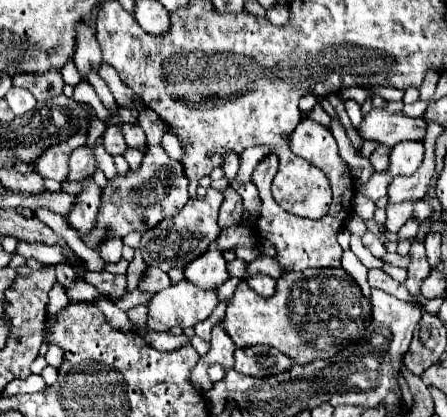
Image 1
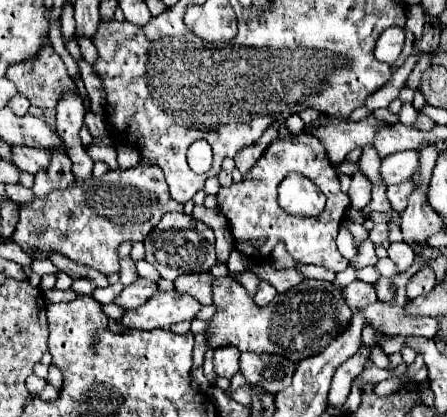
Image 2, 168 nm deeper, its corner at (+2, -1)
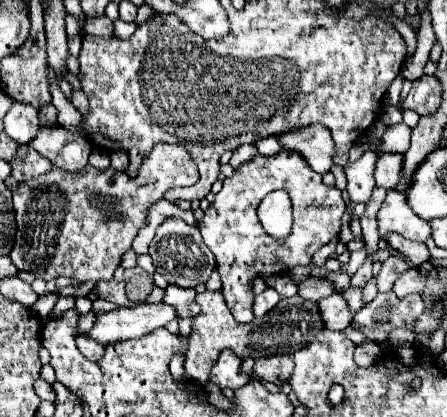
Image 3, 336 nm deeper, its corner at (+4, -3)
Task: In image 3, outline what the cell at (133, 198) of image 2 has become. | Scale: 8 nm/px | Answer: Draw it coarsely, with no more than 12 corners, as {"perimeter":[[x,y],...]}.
{"perimeter":[[158,143],[115,168],[13,186],[11,260],[45,282],[111,280],[147,210],[195,184]]}

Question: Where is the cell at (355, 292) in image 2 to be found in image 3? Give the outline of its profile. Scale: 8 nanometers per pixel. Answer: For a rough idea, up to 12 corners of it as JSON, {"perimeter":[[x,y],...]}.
{"perimeter":[[333,292],[317,302],[329,330],[345,330],[351,310],[343,296]]}

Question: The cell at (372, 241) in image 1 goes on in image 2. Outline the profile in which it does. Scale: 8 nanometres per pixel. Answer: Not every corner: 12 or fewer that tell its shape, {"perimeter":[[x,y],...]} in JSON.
{"perimeter":[[375,224],[369,240],[381,246],[387,238],[387,224]]}

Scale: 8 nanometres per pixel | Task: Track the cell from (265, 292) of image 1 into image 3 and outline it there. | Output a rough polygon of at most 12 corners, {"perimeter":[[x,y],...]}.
{"perimeter":[[267,288],[255,298],[255,316],[263,318],[281,296]]}

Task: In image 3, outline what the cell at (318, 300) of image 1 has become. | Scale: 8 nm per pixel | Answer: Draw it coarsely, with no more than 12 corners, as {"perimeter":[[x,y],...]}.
{"perimeter":[[221,292],[197,294],[185,376],[207,384],[221,350],[293,354],[323,328],[315,302],[283,298],[237,324]]}

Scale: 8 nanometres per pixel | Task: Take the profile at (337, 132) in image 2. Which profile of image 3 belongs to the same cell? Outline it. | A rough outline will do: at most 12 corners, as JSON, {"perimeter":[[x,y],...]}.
{"perimeter":[[321,124],[279,136],[319,174],[333,166],[335,144]]}

